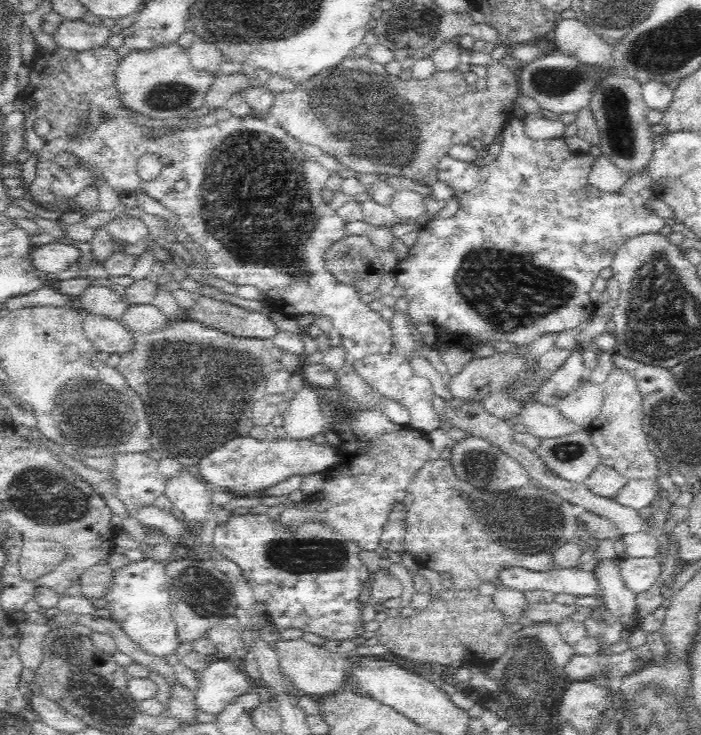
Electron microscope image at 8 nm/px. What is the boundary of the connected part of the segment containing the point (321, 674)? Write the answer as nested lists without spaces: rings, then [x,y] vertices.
[[[280,637],[274,642],[273,649],[278,656],[280,673],[296,688],[298,694],[313,698],[329,694],[336,691],[337,687],[342,687],[348,678],[342,656],[326,650],[322,645],[307,642],[302,637],[293,640],[282,640]]]

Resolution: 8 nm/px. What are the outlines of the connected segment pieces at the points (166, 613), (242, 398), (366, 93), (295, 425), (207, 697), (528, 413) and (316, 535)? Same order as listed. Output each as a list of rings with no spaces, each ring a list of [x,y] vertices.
[[[148,558],[118,569],[105,599],[112,614],[111,620],[136,643],[137,648],[161,659],[176,652],[181,640],[179,628],[169,610],[171,601],[164,564]]]
[[[184,315],[178,320],[172,321],[165,329],[151,333],[133,332],[133,334],[136,336],[136,346],[134,346],[133,350],[117,356],[112,364],[114,364],[115,369],[125,378],[125,381],[128,382],[128,384],[142,396],[142,400],[144,400],[147,419],[152,429],[149,439],[153,455],[161,458],[174,458],[186,468],[192,464],[197,464],[201,458],[204,458],[204,455],[222,446],[224,442],[228,442],[228,438],[248,436],[248,432],[250,432],[250,429],[253,427],[252,423],[250,423],[252,422],[252,417],[250,416],[252,414],[253,404],[266,393],[265,382],[268,380],[268,375],[278,368],[285,368],[292,373],[299,371],[300,366],[298,362],[303,359],[303,357],[299,355],[280,350],[273,344],[271,339],[243,338],[238,335],[232,335],[220,330],[219,327],[208,326],[206,323],[190,320]]]
[[[351,56],[337,66],[326,68],[319,74],[301,80],[296,88],[290,90],[290,92],[273,93],[274,99],[272,105],[269,107],[268,118],[273,121],[275,125],[284,128],[284,131],[296,141],[318,146],[322,152],[334,156],[334,158],[342,164],[343,168],[349,168],[352,172],[356,172],[358,176],[360,174],[377,174],[381,177],[405,176],[418,185],[432,187],[438,181],[438,177],[436,176],[436,164],[438,164],[438,160],[445,154],[448,154],[448,150],[450,150],[454,144],[470,144],[473,139],[479,139],[484,145],[494,143],[495,138],[498,137],[501,132],[501,128],[504,127],[504,122],[508,114],[517,110],[516,98],[519,95],[517,73],[510,71],[507,66],[500,62],[496,62],[496,64],[493,63],[494,62],[489,62],[490,83],[487,84],[488,87],[486,90],[477,90],[475,85],[468,86],[464,80],[464,73],[458,70],[454,70],[454,72],[434,72],[432,76],[425,80],[417,80],[409,75],[392,76],[385,70],[384,65],[376,64],[366,56],[362,58]]]
[[[305,385],[289,403],[283,415],[286,438],[292,441],[310,440],[325,433],[327,417],[322,410],[319,391]]]
[[[210,660],[208,668],[198,674],[200,688],[195,692],[200,711],[218,714],[225,706],[248,692],[256,692],[254,682],[234,664]]]
[[[528,403],[523,410],[521,423],[530,434],[539,439],[558,438],[586,430],[572,422],[556,404]]]
[[[231,512],[226,522],[218,523],[215,520],[215,524],[213,550],[239,567],[255,600],[266,603],[269,622],[276,629],[282,631],[293,627],[335,640],[360,637],[364,631],[361,619],[364,604],[359,601],[359,595],[366,590],[364,585],[370,578],[370,572],[359,558],[359,547],[344,539],[330,523],[311,517],[302,519],[301,522],[283,523],[282,519],[272,520],[266,514]]]

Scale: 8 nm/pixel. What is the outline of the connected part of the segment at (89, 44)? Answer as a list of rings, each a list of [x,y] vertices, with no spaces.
[[[84,18],[68,19],[60,23],[53,35],[58,47],[72,51],[84,51],[107,45],[106,40],[112,35],[110,29],[102,24],[87,23]]]

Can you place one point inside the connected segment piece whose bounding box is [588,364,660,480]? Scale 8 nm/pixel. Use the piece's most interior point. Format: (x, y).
(618, 437)

